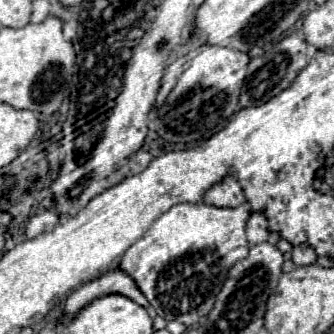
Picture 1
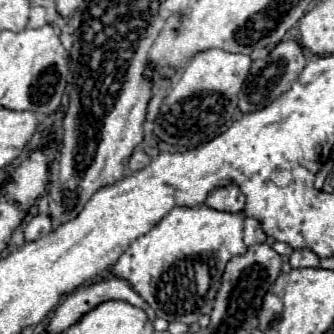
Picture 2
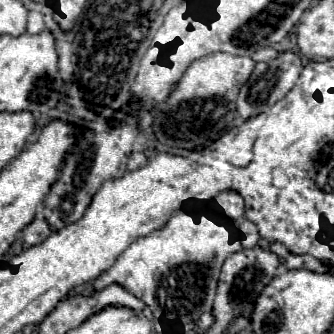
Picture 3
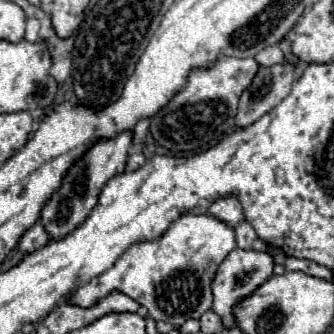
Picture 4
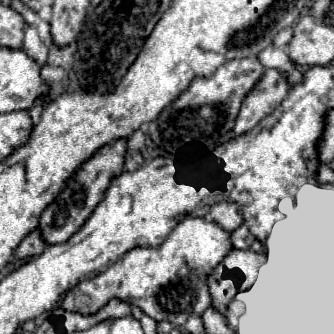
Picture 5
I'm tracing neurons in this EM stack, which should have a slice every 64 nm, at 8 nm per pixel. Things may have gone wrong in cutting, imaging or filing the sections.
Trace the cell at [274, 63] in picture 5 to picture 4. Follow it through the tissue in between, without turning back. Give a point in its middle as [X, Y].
[270, 56]

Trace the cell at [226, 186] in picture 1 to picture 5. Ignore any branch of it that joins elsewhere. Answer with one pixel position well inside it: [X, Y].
[229, 216]

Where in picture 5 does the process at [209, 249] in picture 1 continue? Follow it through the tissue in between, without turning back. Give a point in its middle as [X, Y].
[170, 283]

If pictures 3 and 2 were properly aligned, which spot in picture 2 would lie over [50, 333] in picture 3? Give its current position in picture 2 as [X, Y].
[50, 333]

